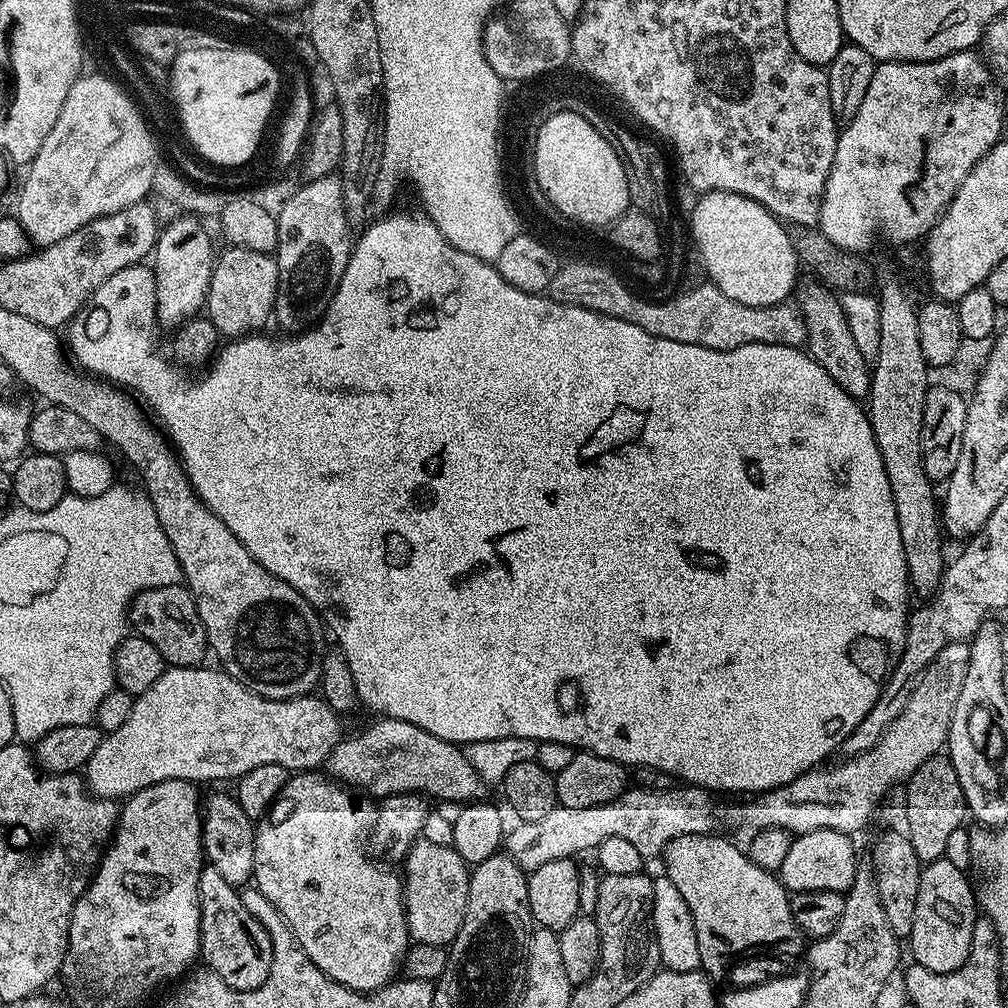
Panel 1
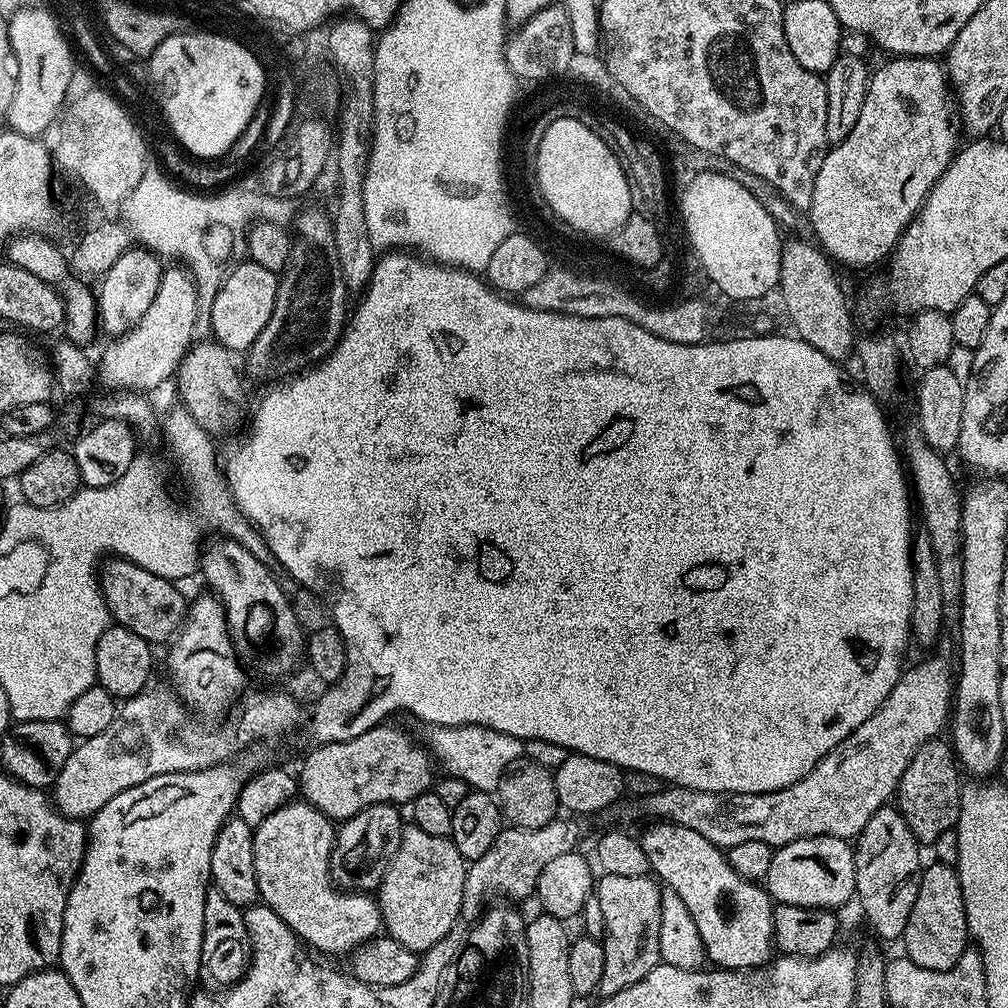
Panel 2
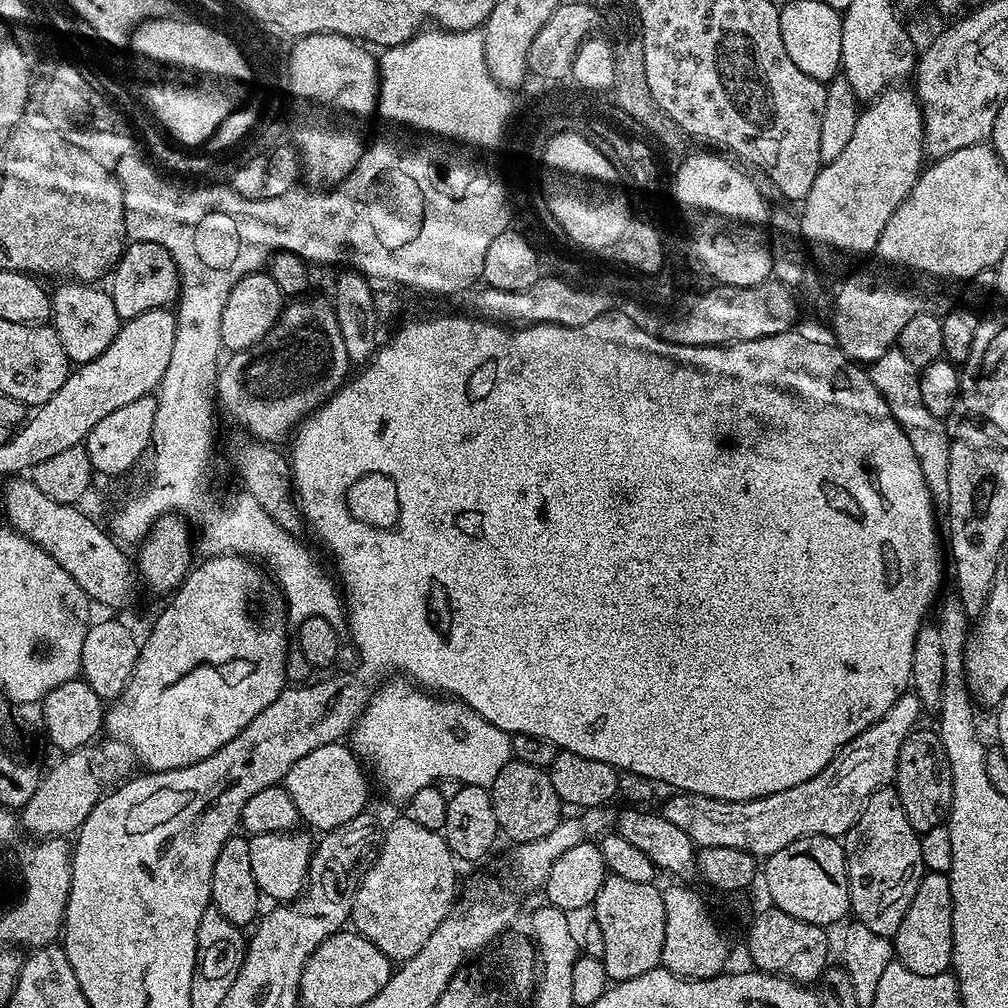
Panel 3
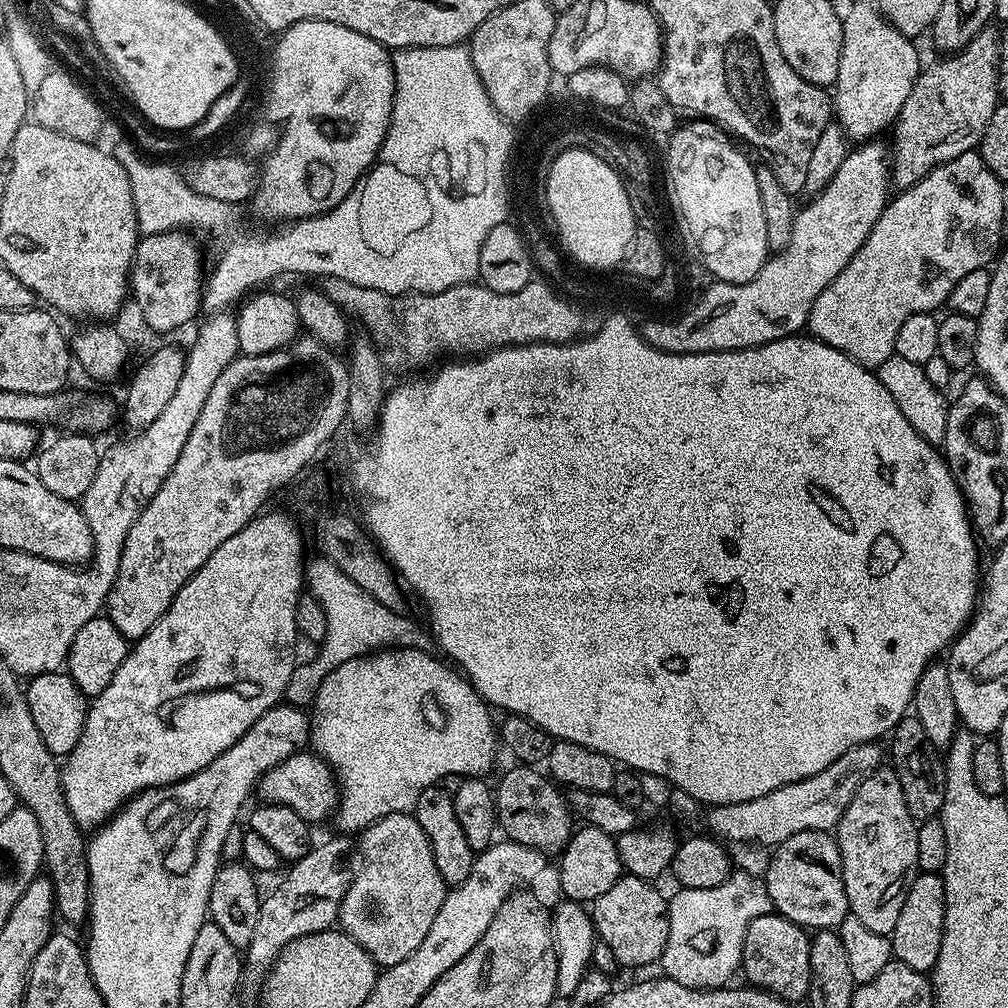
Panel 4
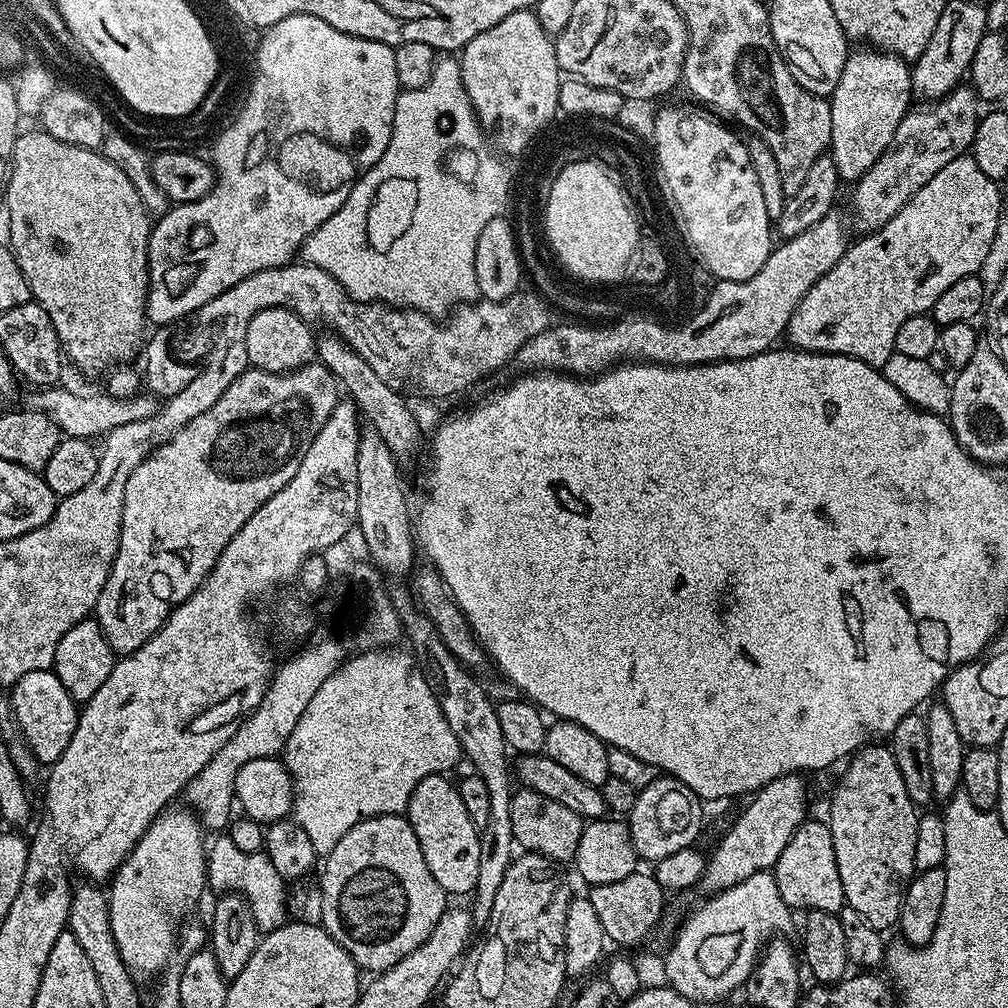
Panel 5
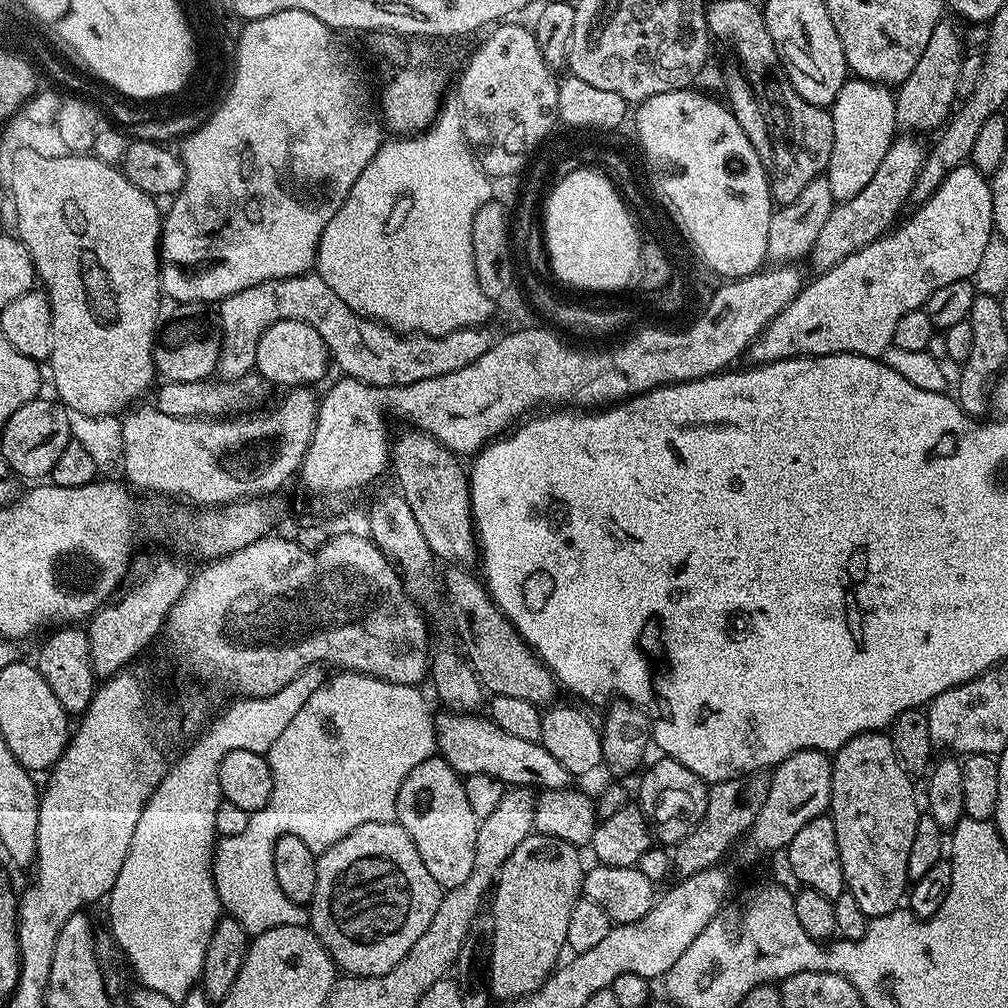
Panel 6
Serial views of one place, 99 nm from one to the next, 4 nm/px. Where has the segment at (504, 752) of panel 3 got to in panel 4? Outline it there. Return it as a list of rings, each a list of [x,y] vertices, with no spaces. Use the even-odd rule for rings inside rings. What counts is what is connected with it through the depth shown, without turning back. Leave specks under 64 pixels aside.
[[[392,648],[391,650],[381,650],[366,656],[359,656],[350,662],[342,662],[342,666],[334,669],[321,682],[320,689],[316,691],[314,701],[316,720],[314,716],[310,724],[310,744],[316,755],[326,761],[336,776],[338,807],[334,813],[334,821],[336,820],[337,826],[342,831],[360,834],[363,833],[365,828],[390,814],[395,812],[411,813],[416,807],[422,790],[439,785],[444,782],[440,780],[446,779],[447,776],[484,778],[489,775],[487,772],[491,770],[492,763],[496,760],[496,744],[498,748],[498,728],[497,725],[496,728],[492,725],[491,714],[493,715],[493,713],[490,711],[489,705],[485,704],[484,699],[476,693],[475,688],[468,683],[459,671],[453,670],[443,659],[440,659],[441,661],[435,660],[432,655],[431,651],[423,652],[417,648]]]

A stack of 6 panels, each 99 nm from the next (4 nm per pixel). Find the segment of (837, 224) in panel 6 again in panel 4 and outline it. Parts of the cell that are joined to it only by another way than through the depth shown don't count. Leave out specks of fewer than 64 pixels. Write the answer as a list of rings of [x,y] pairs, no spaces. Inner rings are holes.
[[[989,26],[983,28],[980,33],[972,41],[966,45],[961,52],[953,52],[945,55],[944,60],[940,60],[937,64],[932,64],[921,71],[920,76],[914,82],[914,86],[910,90],[910,98],[906,98],[906,106],[902,106],[900,116],[894,125],[893,144],[890,144],[890,180],[897,189],[903,190],[914,186],[923,176],[930,174],[940,164],[950,162],[954,158],[958,158],[962,154],[973,151],[979,145],[982,134],[986,130],[986,126],[990,122],[990,114],[994,114],[998,101],[1001,99],[1000,87],[998,86],[998,74],[1000,73],[1000,32],[995,27]]]

